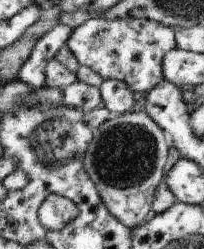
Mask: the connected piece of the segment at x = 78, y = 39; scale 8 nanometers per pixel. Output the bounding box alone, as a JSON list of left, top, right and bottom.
[67,17,177,95]

